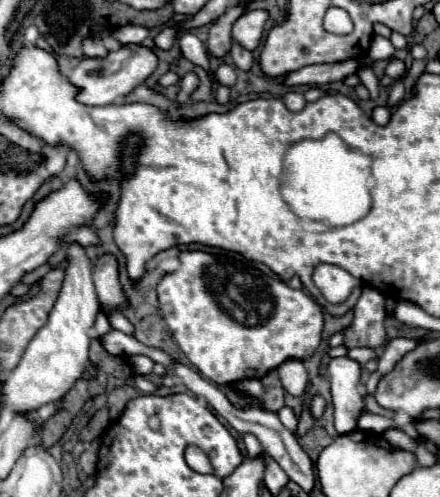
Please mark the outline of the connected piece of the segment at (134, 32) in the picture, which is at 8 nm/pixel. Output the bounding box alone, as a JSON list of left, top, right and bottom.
[113,25,149,43]

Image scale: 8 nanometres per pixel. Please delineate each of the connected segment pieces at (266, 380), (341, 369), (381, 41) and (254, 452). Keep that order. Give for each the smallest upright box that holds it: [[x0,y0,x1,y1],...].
[[261,371,285,411],[329,357,365,435],[369,35,395,61],[243,433,263,457]]

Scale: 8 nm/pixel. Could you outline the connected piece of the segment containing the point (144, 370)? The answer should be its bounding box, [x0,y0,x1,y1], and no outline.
[129,355,155,375]

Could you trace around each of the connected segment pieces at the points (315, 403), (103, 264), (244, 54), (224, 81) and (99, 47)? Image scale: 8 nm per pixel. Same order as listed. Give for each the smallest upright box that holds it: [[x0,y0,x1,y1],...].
[[309,395,327,419],[93,255,125,309],[231,41,253,71],[217,65,237,87],[83,37,109,57]]

